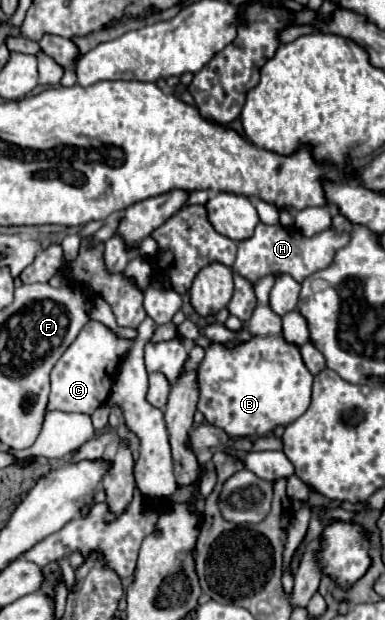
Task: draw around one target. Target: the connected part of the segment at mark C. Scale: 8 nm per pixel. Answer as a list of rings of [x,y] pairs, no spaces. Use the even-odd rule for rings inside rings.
[[[87,321],[87,325],[81,329],[77,339],[69,345],[69,349],[59,357],[51,371],[51,395],[47,403],[47,411],[59,409],[59,411],[77,411],[91,415],[95,407],[107,401],[109,389],[111,389],[111,377],[115,377],[115,371],[121,363],[121,357],[131,349],[133,341],[119,339],[113,331],[103,327],[99,321]]]

